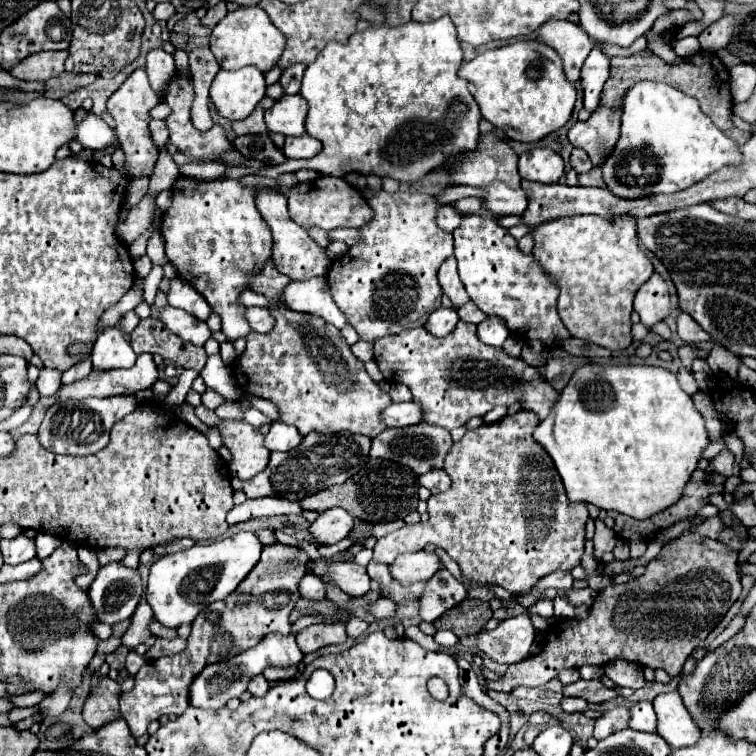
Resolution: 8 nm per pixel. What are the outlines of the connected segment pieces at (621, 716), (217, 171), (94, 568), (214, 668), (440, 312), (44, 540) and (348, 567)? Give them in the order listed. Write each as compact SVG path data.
M618 706L618 708L606 712L602 718L596 720L594 738L604 740L612 732L618 732L618 730L624 730L624 728L628 728L628 706Z
M190 162L182 164L180 172L190 178L200 178L200 180L212 180L224 176L228 166L224 162Z
M80 548L78 550L78 556L80 556L80 562L88 568L88 572L98 572L98 568L100 568L100 564L98 564L98 558L96 558L96 554L92 554L92 550L90 548Z
M270 634L266 636L258 646L226 660L226 662L216 662L216 664L210 664L206 666L200 674L196 674L194 682L190 684L190 692L188 692L188 702L190 706L196 706L196 708L224 708L226 702L230 698L238 698L244 690L246 690L246 684L252 676L256 674L262 674L264 668L268 666L278 666L278 668L288 668L288 666L298 666L302 662L302 652L296 644L296 638L290 634L290 636L282 636L282 634Z
M438 308L436 312L430 314L426 322L426 330L432 332L434 336L448 336L458 324L458 314L454 308Z
M38 532L36 536L36 556L40 560L44 560L46 556L50 556L58 546L60 546L60 538L58 536L48 536L46 532Z
M340 562L332 564L324 582L338 584L348 596L364 596L370 590L370 576L366 568L358 566L356 562Z

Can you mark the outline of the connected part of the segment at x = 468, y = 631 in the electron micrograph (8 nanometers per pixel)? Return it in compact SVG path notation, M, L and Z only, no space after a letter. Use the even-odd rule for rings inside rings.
M466 598L464 602L448 610L444 616L434 620L434 626L436 630L452 630L458 638L464 638L480 632L490 618L492 618L492 610L488 602Z

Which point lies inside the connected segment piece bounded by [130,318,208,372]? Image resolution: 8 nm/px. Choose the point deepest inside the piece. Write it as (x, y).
(151, 336)

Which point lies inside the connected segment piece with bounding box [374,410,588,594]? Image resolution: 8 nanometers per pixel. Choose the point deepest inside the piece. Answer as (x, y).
(511, 525)

